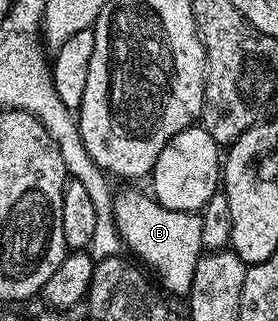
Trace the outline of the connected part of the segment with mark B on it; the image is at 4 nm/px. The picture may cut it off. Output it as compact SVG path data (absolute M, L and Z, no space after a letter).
M124 188L113 198L112 220L116 223L116 232L137 261L145 260L156 271L157 278L164 283L165 293L187 297L194 266L202 250L202 222L191 212L175 212L162 207L147 191L144 192Z

